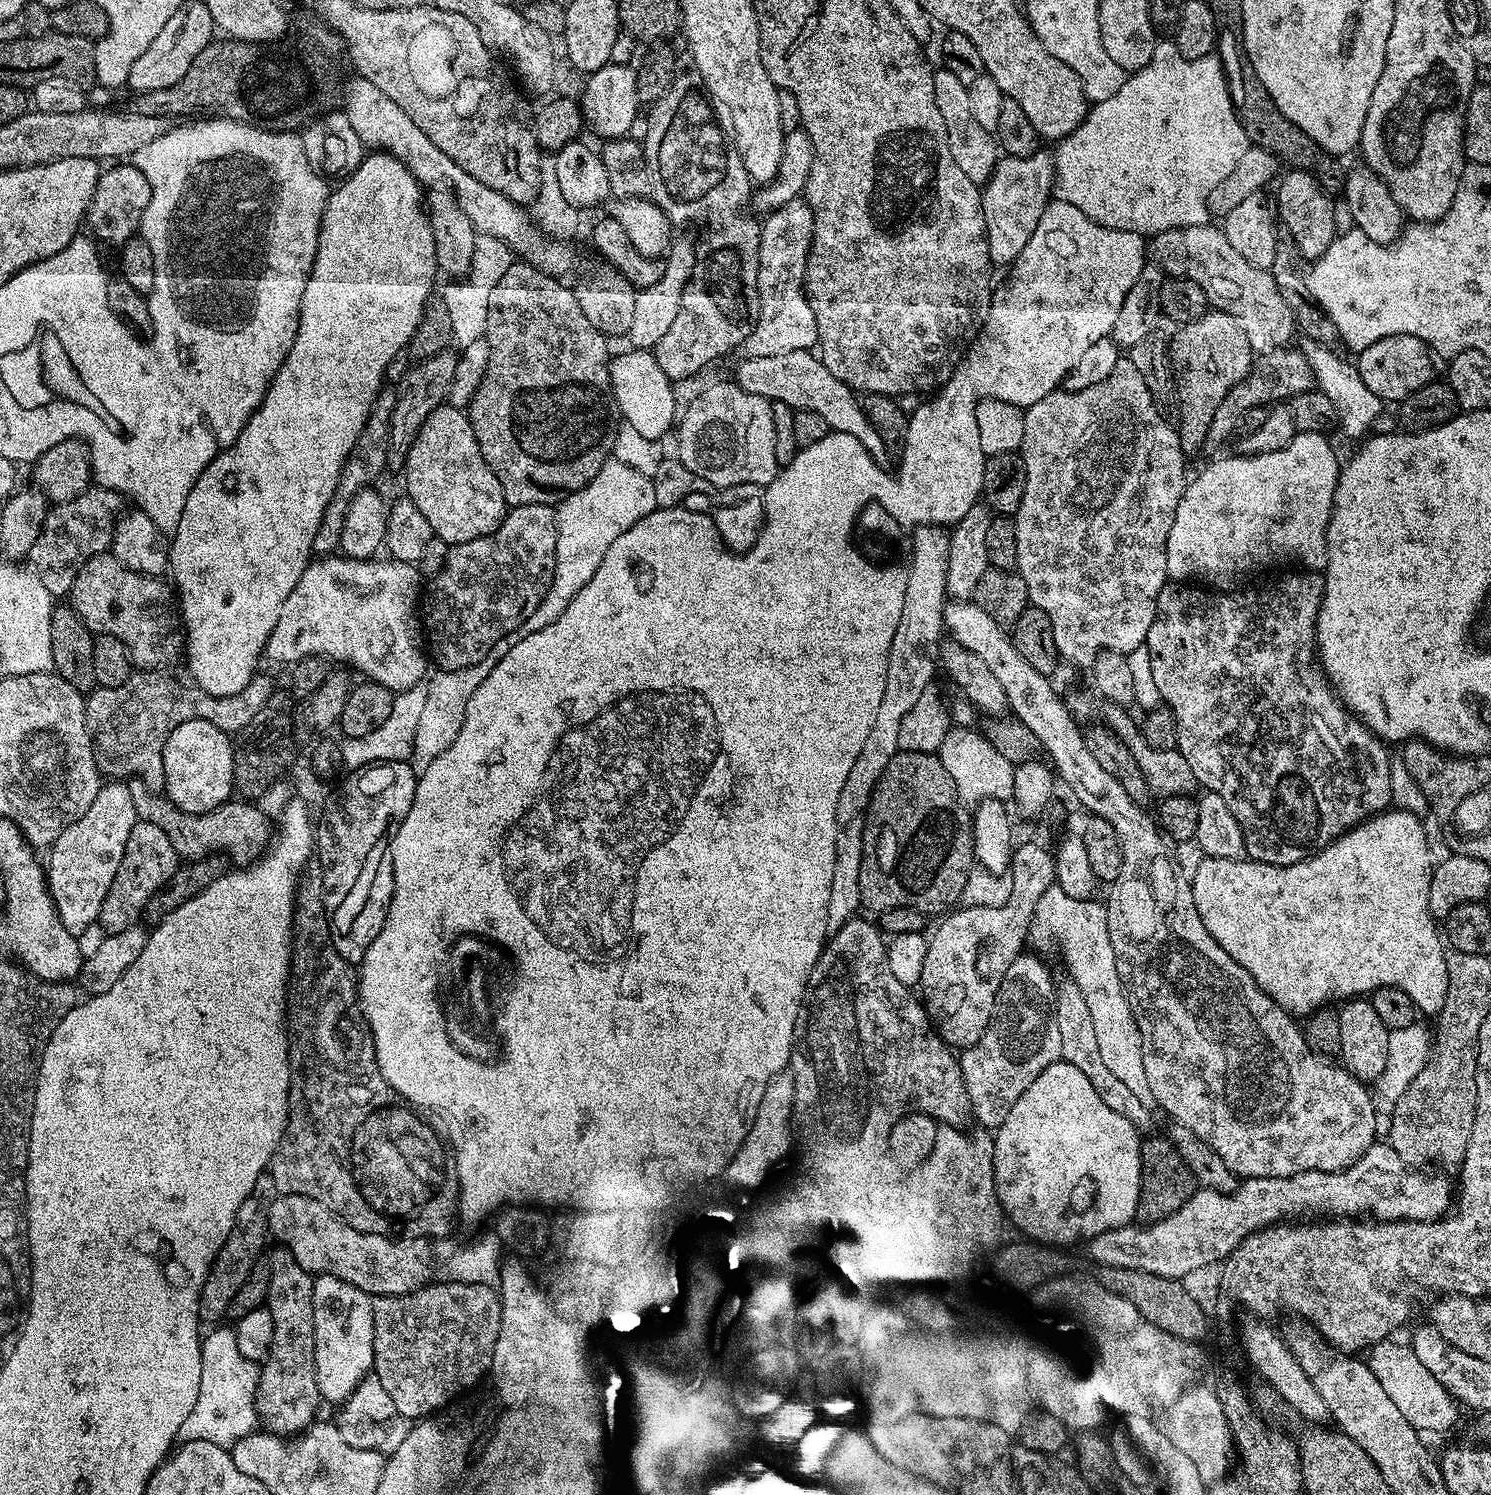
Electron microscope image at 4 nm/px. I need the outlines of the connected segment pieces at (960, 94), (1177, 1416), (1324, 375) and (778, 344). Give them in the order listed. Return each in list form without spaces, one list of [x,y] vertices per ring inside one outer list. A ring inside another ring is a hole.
[[[937,67],[932,73],[934,78],[934,102],[938,102],[938,111],[942,113],[942,122],[946,122],[946,138],[950,146],[950,154],[954,154],[954,162],[970,178],[970,182],[983,185],[992,176],[998,159],[998,145],[995,135],[978,126],[970,107],[968,85],[963,84],[950,70]]]
[[[1185,1387],[1167,1413],[1167,1416],[1169,1415],[1167,1427],[1170,1429],[1172,1441],[1183,1448],[1187,1456],[1200,1467],[1201,1472],[1205,1474],[1213,1472],[1216,1478],[1227,1477],[1234,1464],[1234,1433],[1226,1410],[1218,1398],[1215,1387],[1192,1387]]]
[[[1299,335],[1296,340],[1298,350],[1310,362],[1313,379],[1317,389],[1328,396],[1335,408],[1337,425],[1342,426],[1343,432],[1350,438],[1363,439],[1370,431],[1370,426],[1377,420],[1384,402],[1376,394],[1371,393],[1362,380],[1353,361],[1346,360],[1336,353],[1331,347],[1320,345],[1309,336]]]
[[[797,198],[763,217],[758,246],[760,313],[754,330],[744,340],[745,357],[770,358],[770,354],[806,352],[817,347],[818,322],[804,292],[804,275],[812,245],[814,218],[808,201]]]

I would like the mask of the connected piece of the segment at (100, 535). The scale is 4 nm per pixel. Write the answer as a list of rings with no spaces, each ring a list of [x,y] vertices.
[[[89,486],[85,492],[78,494],[78,498],[49,507],[42,530],[38,538],[34,538],[34,546],[30,546],[26,560],[30,571],[36,575],[38,582],[42,582],[42,586],[46,586],[53,598],[67,597],[80,566],[90,557],[111,549],[116,522],[125,507],[123,504],[126,500],[120,493],[109,488]]]

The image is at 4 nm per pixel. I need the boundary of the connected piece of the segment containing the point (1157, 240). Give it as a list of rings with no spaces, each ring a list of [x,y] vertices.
[[[1212,227],[1181,228],[1151,237],[1147,259],[1160,265],[1168,276],[1186,276],[1201,286],[1215,311],[1230,314],[1238,326],[1246,330],[1253,353],[1274,352],[1291,345],[1298,332],[1296,319],[1292,317],[1290,306],[1286,306],[1286,298],[1278,294],[1271,271],[1247,262],[1242,254],[1232,250],[1230,242],[1226,242],[1226,234],[1219,227]]]

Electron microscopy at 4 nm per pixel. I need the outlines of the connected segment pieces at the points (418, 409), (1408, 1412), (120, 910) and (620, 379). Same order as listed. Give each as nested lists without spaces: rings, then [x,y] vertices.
[[[449,350],[434,354],[434,358],[419,361],[400,380],[396,405],[390,418],[390,442],[388,443],[388,468],[403,469],[404,459],[414,442],[418,438],[418,430],[422,430],[422,422],[430,418],[430,414],[448,398],[448,384],[454,378],[454,366],[457,353]]]
[[[1392,1338],[1384,1339],[1370,1352],[1370,1367],[1378,1382],[1382,1382],[1382,1390],[1394,1398],[1394,1406],[1402,1410],[1406,1422],[1410,1422],[1421,1433],[1444,1432],[1447,1428],[1454,1427],[1461,1412],[1457,1401],[1418,1360],[1418,1354],[1411,1346],[1407,1343],[1395,1344],[1394,1341]]]
[[[137,820],[134,830],[130,830],[130,838],[126,838],[126,850],[122,850],[122,862],[118,862],[118,870],[114,874],[114,882],[110,882],[110,890],[106,890],[106,898],[102,902],[99,924],[104,927],[107,935],[113,936],[126,930],[131,924],[137,923],[143,917],[146,902],[170,879],[178,867],[178,857],[174,846],[170,846],[170,838],[154,822]]]
[[[627,350],[620,357],[611,361],[608,373],[610,374],[610,382],[612,383],[612,393],[616,395],[616,406],[619,415],[622,417],[623,423],[634,426],[634,430],[638,430],[638,434],[642,434],[645,438],[659,441],[660,436],[664,436],[668,431],[673,431],[674,425],[678,420],[678,408],[676,412],[676,392],[673,381],[666,378],[666,374],[662,374],[662,366],[658,366],[655,355],[648,350]]]

